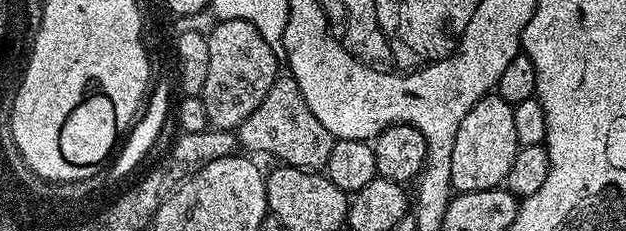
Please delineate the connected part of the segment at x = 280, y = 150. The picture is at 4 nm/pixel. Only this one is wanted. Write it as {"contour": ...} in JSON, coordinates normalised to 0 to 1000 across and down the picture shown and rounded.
{"contour":[[[449,325],[436,355],[435,385],[419,429],[417,455],[380,550],[380,623],[385,645],[403,658],[430,658],[435,675],[442,675],[442,697],[468,727],[490,727],[494,745],[511,745],[522,732],[527,701],[527,649],[534,619],[534,593],[508,511],[502,511],[502,476],[489,459],[489,424],[476,390],[476,355],[468,346],[465,325]]]}

